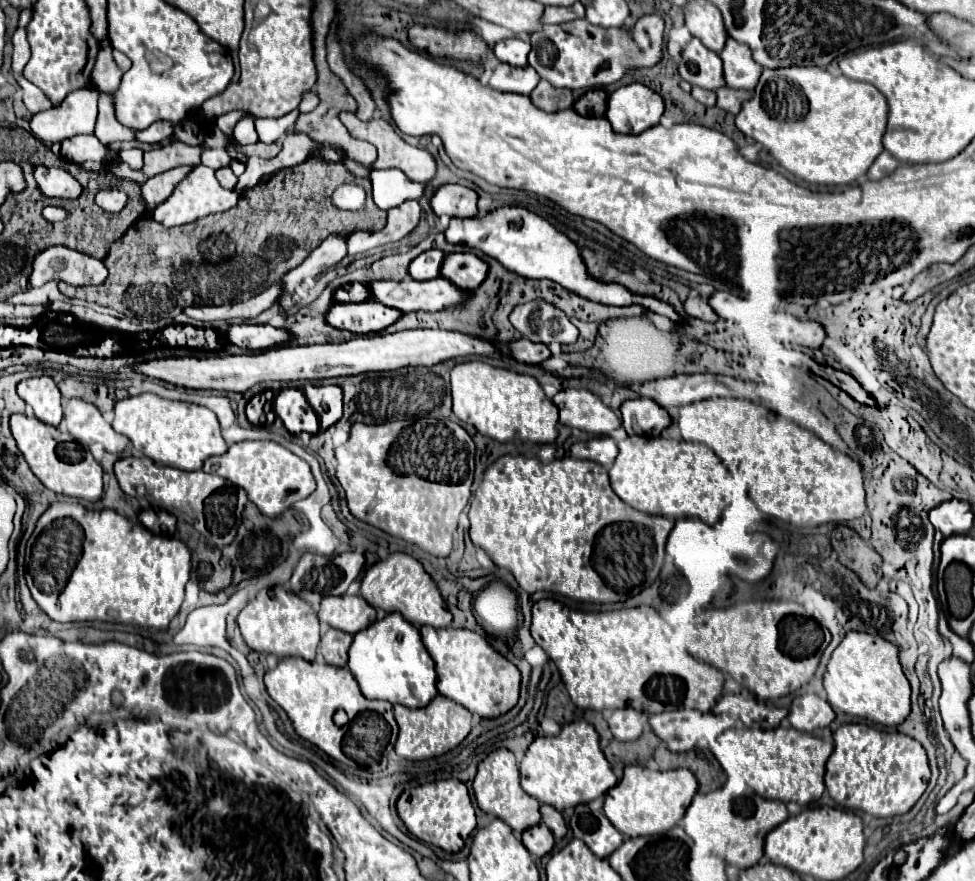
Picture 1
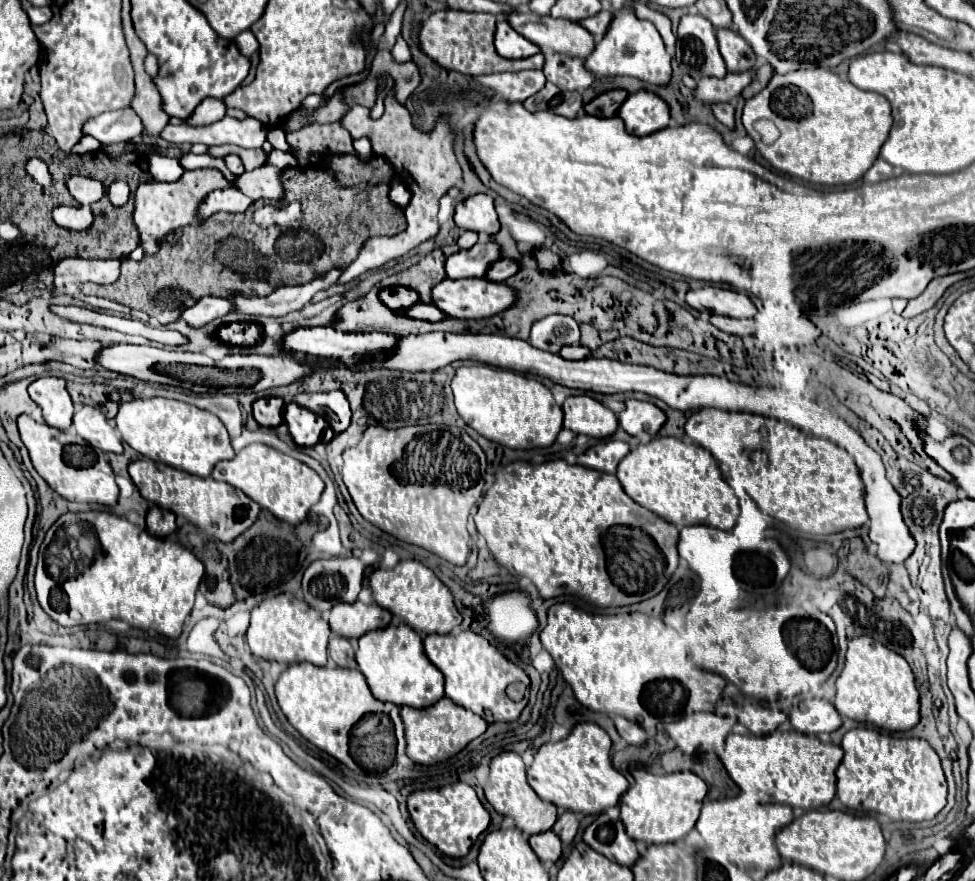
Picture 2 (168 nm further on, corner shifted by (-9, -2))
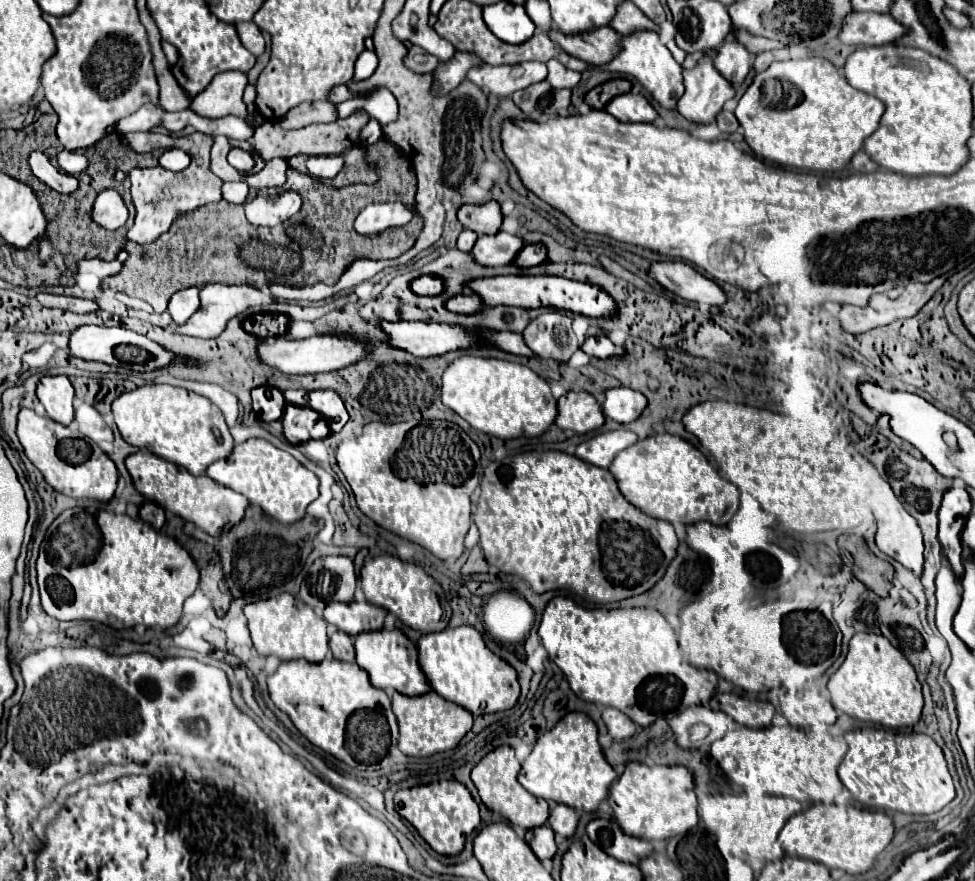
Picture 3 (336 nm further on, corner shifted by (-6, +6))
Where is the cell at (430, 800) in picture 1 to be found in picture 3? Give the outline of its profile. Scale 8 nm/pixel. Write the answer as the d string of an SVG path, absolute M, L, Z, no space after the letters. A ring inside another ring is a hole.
M440 780L434 784L400 790L394 796L394 808L404 820L408 820L416 828L416 832L426 840L426 844L442 856L460 854L466 836L480 826L478 804L474 802L468 788L456 780Z

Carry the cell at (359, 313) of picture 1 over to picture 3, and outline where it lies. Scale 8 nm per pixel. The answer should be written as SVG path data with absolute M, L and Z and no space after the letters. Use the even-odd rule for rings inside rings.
M458 294L446 302L446 308L450 308L452 312L458 312L458 314L474 314L474 312L480 312L480 308L484 308L484 304L474 294Z

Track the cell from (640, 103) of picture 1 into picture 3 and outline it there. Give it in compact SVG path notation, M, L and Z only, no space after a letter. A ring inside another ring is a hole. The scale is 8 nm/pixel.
M630 92L610 100L606 112L610 112L620 122L654 122L658 116L652 104L644 96Z

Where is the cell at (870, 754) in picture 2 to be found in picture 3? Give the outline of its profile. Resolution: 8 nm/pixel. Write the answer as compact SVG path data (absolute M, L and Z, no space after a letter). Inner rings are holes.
M864 728L848 732L846 742L850 750L838 766L838 776L860 804L904 814L934 814L956 798L944 752L930 736Z

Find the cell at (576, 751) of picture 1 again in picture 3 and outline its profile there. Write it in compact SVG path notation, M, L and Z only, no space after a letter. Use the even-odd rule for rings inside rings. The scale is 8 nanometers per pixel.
M570 712L552 730L538 738L530 756L522 762L518 780L530 794L538 798L562 802L574 810L590 812L596 810L598 804L608 796L610 786L616 780L616 772L602 756L596 724L586 714Z

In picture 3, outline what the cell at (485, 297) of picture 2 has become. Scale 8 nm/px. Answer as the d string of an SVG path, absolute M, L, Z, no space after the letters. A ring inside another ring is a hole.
M496 276L496 278L478 278L466 284L472 292L476 292L486 306L520 306L520 308L558 308L574 314L590 316L590 318L612 318L618 314L618 304L608 292L602 292L596 284L576 282L562 276Z

